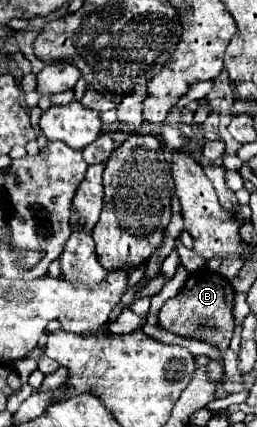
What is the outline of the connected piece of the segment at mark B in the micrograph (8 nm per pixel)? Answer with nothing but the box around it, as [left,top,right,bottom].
[159,269,235,351]

